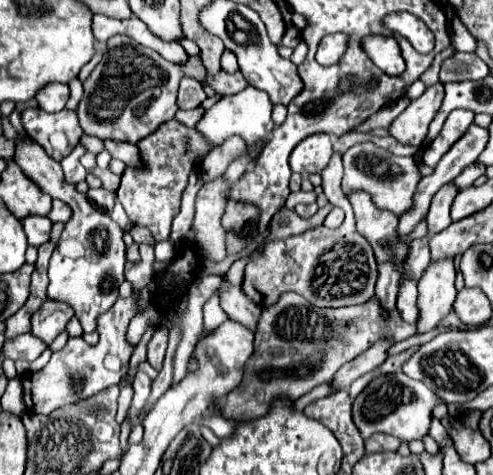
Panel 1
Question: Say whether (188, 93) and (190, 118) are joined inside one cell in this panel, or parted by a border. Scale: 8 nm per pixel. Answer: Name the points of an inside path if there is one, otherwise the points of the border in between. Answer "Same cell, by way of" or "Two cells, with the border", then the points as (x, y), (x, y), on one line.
Two cells, with the border (178, 109), (190, 110), (198, 108), (201, 105)

